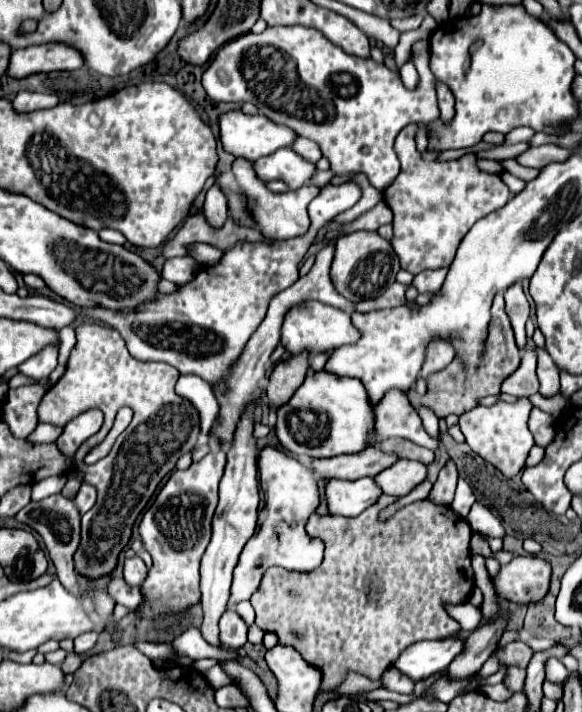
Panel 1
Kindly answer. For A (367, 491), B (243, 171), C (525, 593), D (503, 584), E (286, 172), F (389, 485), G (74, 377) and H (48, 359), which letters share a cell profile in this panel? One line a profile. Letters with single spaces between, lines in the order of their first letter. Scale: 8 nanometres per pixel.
A
B
C D
E
F
G
H

